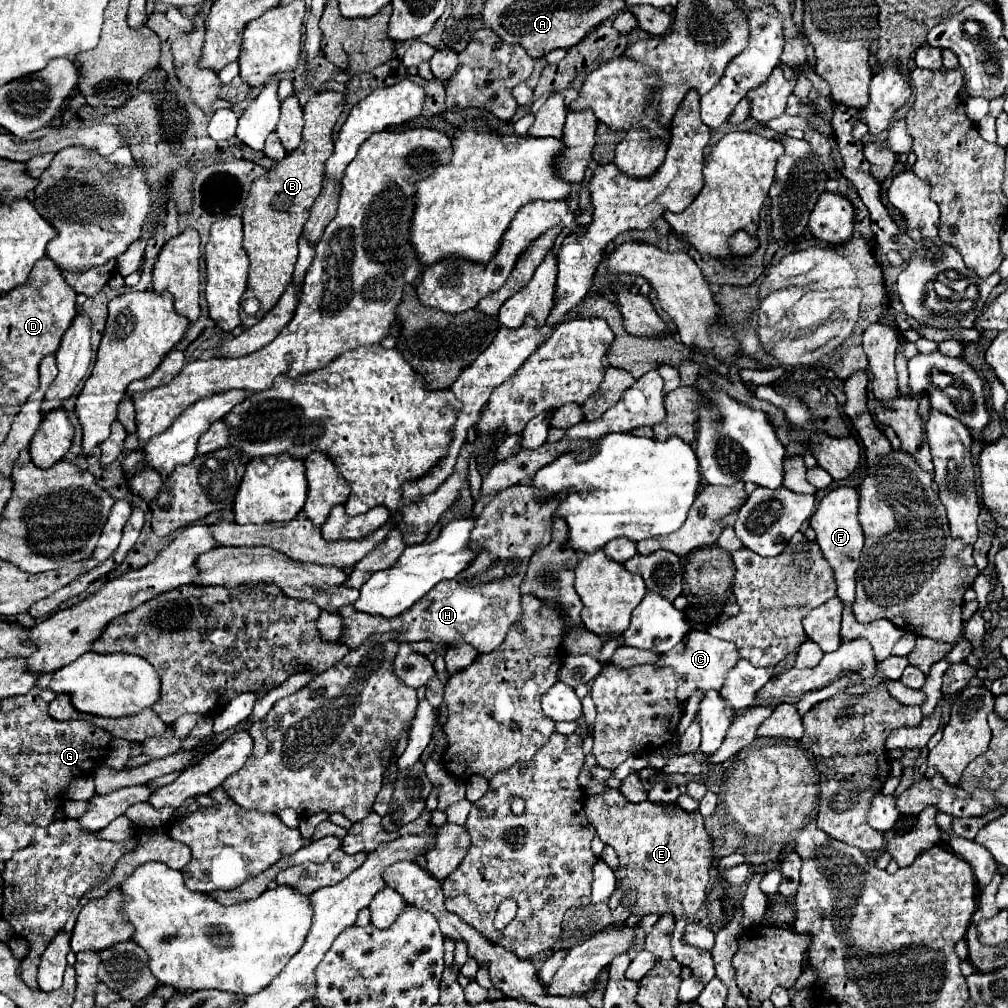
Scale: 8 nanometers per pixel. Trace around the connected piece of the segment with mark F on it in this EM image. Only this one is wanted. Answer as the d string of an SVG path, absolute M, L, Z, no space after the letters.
M840 486L826 494L814 516L810 518L810 526L816 532L816 542L820 544L820 550L828 564L832 566L836 574L836 584L838 584L838 598L842 600L844 608L850 608L854 604L854 572L858 568L858 558L864 546L864 532L858 522L858 492L856 488Z

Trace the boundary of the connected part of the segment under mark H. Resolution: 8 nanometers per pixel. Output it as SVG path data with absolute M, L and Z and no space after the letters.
M510 486L502 492L498 492L482 510L482 514L476 518L476 532L472 532L472 536L476 536L476 540L484 540L484 544L488 544L488 556L478 556L476 564L472 564L472 568L468 568L468 572L462 572L460 576L456 576L456 580L446 580L444 584L436 584L436 588L432 588L432 592L428 592L428 596L424 596L424 600L420 600L420 604L416 604L416 608L412 608L412 612L404 612L404 616L398 616L396 620L376 620L376 616L364 616L364 612L358 612L354 608L354 604L348 604L344 608L338 610L338 614L342 616L342 634L340 640L350 648L356 650L366 638L370 638L370 634L386 634L386 632L396 632L394 640L396 642L420 642L420 640L430 640L442 646L448 646L452 642L470 642L478 652L492 652L496 650L508 630L520 620L522 616L522 608L520 608L520 582L526 574L526 564L530 560L530 556L538 550L544 548L550 542L550 532L552 532L552 524L548 524L548 516L552 514L552 508L556 508L556 500L544 500L544 504L540 504L540 500L536 500L536 492L532 492L532 488L528 486Z

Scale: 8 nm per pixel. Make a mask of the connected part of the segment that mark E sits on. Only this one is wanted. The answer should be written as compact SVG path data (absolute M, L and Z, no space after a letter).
M610 788L604 796L588 796L586 816L596 828L598 838L612 846L620 858L620 868L614 872L624 892L636 888L638 902L634 914L664 914L672 912L676 920L676 932L672 936L672 952L678 964L692 970L692 976L706 985L715 977L714 962L710 952L688 948L682 942L684 928L694 922L696 912L708 896L712 842L704 830L704 818L700 812L686 812L678 804L632 804L620 790Z

